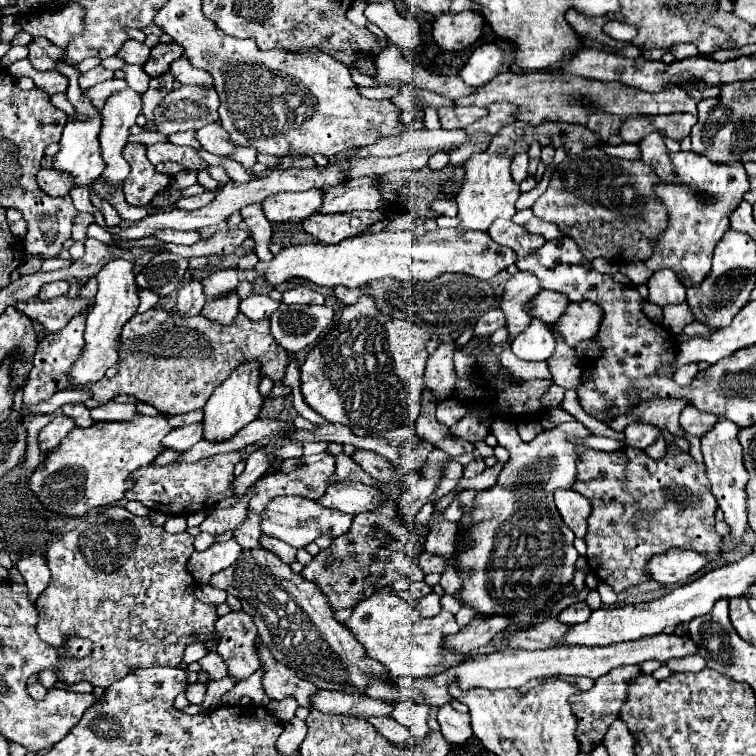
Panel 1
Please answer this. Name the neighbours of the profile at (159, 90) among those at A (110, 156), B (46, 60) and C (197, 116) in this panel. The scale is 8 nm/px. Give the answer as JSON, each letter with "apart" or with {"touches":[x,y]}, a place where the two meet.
{"A":{"touches":[141,104]},"B":"apart","C":{"touches":[158,104]}}

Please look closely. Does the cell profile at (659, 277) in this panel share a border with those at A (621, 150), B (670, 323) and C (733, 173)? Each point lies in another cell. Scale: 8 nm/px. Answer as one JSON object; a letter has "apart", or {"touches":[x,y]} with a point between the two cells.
{"A":"apart","B":{"touches":[673,304]},"C":{"touches":[675,273]}}

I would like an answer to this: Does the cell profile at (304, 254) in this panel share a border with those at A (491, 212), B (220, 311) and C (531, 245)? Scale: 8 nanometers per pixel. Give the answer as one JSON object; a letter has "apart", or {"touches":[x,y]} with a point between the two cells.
{"A":{"touches":[469,229]},"B":{"touches":[222,297]},"C":{"touches":[502,244]}}

